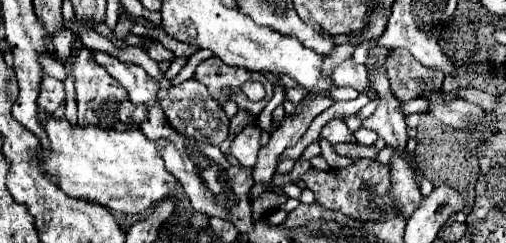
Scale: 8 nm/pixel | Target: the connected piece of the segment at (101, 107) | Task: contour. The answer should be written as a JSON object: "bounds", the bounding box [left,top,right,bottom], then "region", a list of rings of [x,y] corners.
{"bounds":[71,30,127,126],"region":[[[71,30],[71,34],[73,34],[71,46],[79,48],[79,52],[73,56],[73,64],[71,64],[71,74],[75,78],[75,88],[77,88],[77,110],[79,110],[77,122],[81,126],[85,126],[85,124],[113,126],[117,122],[115,108],[121,100],[127,100],[127,92],[125,92],[125,88],[121,88],[121,84],[117,84],[117,80],[113,80],[109,76],[109,72],[101,64],[97,64],[93,60],[93,52],[83,46],[81,34],[77,30]]]}

